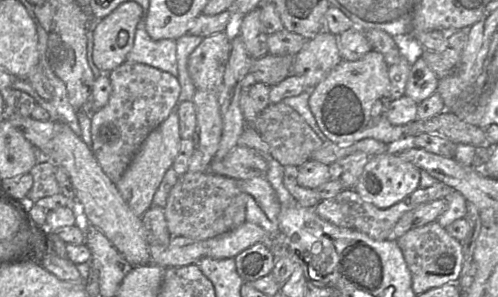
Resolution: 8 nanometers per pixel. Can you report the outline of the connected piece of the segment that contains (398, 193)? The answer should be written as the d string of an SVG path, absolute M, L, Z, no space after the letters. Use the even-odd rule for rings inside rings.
M388 151L369 159L354 190L366 202L385 209L420 187L421 169Z

